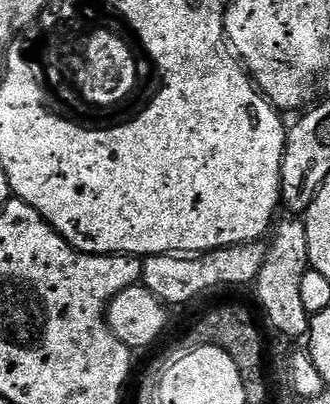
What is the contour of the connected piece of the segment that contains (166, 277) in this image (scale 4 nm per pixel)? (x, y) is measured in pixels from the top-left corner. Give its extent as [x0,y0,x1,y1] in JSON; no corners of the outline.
[141,242,266,307]

